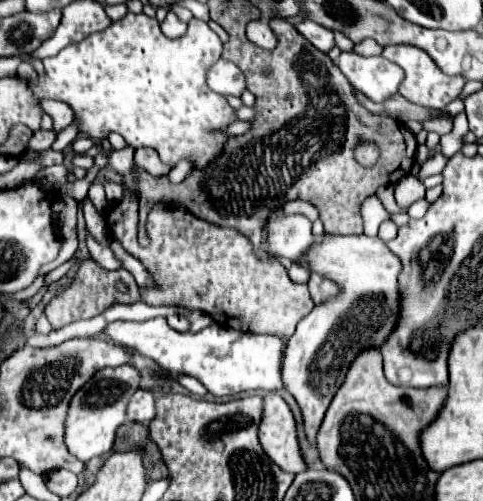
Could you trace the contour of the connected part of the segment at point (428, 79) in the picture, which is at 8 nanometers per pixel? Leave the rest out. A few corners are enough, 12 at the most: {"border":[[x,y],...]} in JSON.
{"border":[[392,45],[382,57],[404,69],[400,93],[426,109],[444,109],[462,77],[444,75],[416,47]]}

